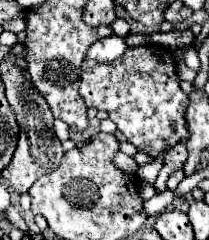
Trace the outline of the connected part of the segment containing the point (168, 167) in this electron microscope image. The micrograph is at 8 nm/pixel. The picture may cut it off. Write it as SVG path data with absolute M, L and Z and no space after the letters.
M179 143L169 151L167 156L168 157L163 158L162 168L159 171L155 183L153 184L153 187L157 193L162 193L167 189L165 182L174 170L183 168L184 163L188 158L188 151L185 144Z

